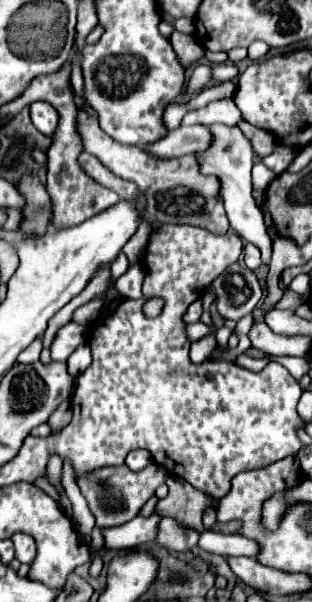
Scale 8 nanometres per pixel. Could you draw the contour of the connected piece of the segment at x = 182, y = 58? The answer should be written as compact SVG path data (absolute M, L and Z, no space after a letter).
M174 29L170 37L170 42L182 67L186 69L192 63L203 57L205 50L195 36L184 34L184 42L179 42L181 41L179 35L179 31Z

